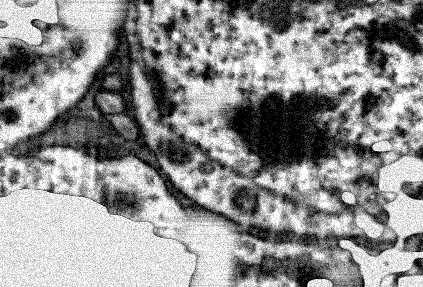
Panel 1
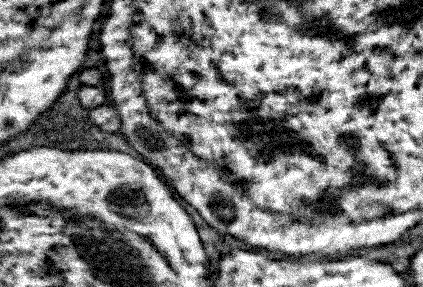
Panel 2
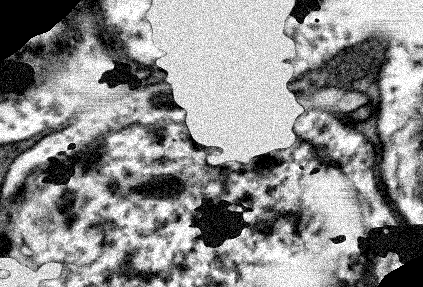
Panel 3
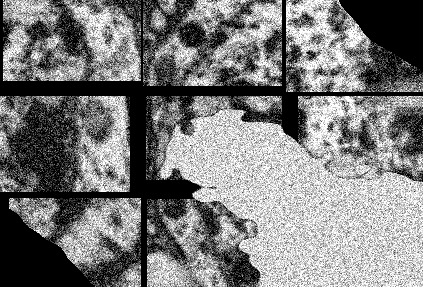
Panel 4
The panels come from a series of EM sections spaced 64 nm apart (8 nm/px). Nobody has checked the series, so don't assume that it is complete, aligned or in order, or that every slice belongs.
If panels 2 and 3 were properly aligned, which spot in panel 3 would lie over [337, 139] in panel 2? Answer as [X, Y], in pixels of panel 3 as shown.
[117, 221]

